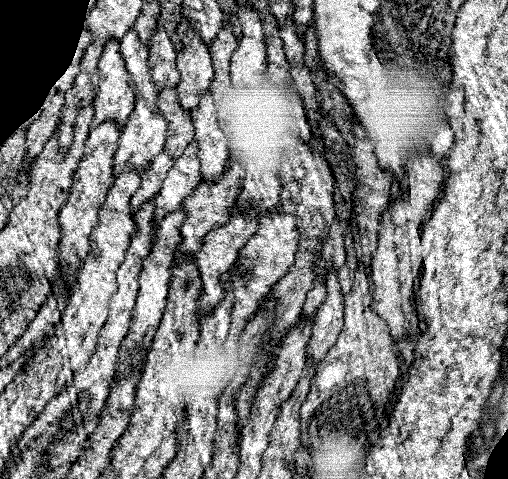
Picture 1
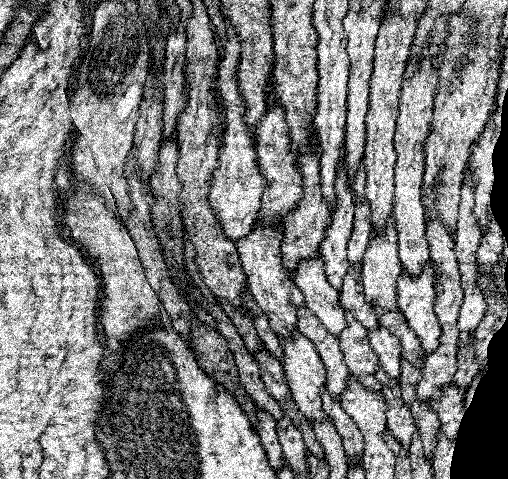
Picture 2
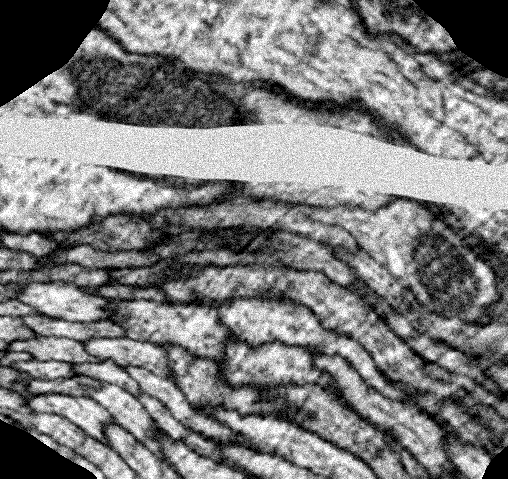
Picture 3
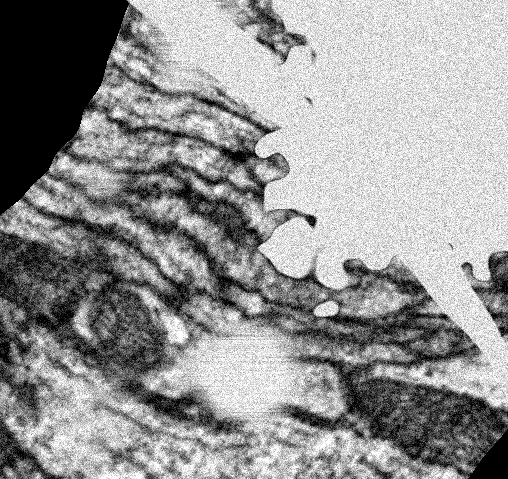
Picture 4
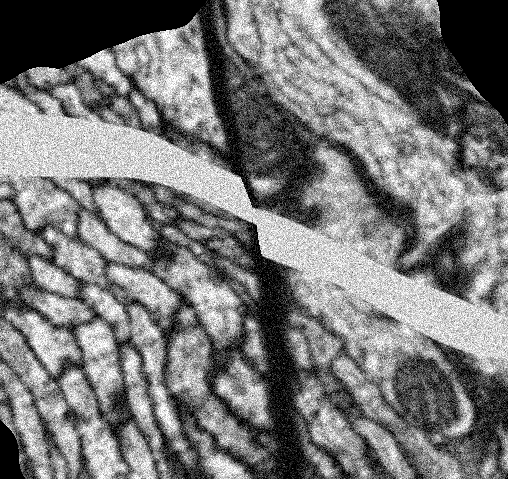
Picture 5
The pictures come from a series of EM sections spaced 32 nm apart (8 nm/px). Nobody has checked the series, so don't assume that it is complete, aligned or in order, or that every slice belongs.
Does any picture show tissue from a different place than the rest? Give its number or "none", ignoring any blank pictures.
none

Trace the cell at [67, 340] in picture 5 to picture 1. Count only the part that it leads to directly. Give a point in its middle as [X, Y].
[116, 96]

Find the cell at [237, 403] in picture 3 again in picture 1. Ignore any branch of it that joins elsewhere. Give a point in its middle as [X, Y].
[208, 207]

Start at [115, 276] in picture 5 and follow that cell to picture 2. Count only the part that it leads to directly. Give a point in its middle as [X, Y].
[322, 299]

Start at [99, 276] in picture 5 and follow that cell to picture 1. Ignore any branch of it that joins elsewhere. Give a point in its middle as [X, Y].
[195, 64]

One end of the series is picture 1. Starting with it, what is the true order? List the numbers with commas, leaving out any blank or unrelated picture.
1, 4, 2, 3, 5

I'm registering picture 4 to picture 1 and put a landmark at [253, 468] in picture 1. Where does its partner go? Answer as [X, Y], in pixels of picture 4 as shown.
[96, 220]

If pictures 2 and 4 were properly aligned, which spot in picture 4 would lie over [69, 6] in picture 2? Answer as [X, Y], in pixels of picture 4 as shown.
[47, 359]

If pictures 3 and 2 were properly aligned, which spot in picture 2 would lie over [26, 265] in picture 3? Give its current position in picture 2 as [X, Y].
[285, 420]

